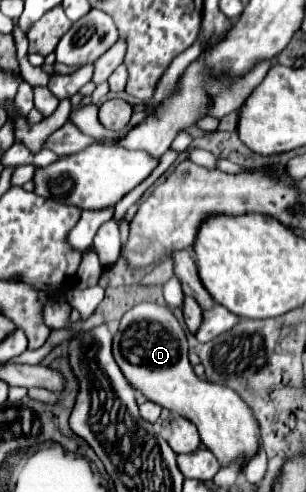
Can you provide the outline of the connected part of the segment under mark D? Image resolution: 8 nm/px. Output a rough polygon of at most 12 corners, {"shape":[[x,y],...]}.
{"shape":[[134,304],[112,354],[134,390],[196,424],[222,466],[260,446],[252,410],[188,362],[166,306]]}

